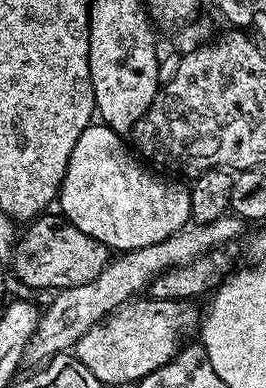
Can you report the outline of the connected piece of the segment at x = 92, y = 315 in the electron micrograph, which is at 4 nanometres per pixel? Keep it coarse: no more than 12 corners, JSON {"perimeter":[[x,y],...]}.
{"perimeter":[[227,213],[111,258],[90,283],[59,290],[21,364],[36,369],[154,278],[241,238]]}

